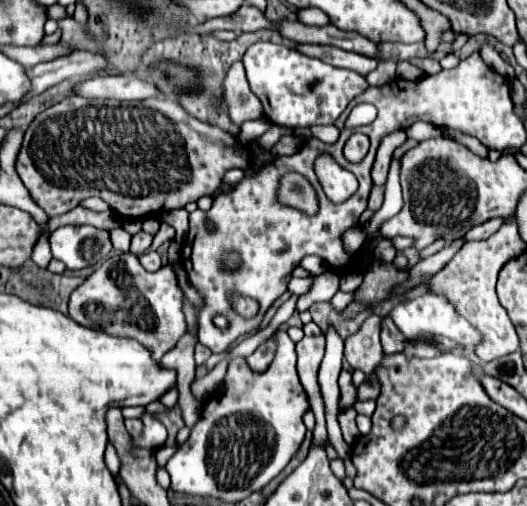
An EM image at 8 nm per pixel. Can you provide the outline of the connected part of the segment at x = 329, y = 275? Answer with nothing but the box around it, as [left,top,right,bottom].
[296,270,340,312]

